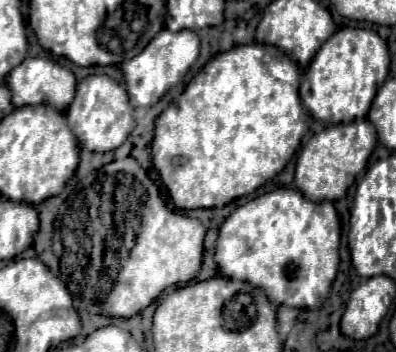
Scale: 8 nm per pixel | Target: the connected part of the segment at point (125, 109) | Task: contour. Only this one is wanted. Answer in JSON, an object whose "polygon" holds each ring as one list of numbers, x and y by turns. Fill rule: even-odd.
{"polygon":[[105,74,87,76,77,84,77,94,67,108,67,124,77,136,79,144,91,152,111,152,119,148,135,128,135,108,129,104,125,86]]}

